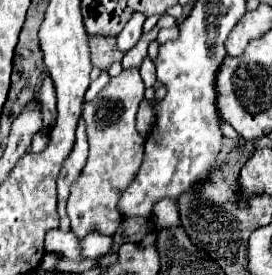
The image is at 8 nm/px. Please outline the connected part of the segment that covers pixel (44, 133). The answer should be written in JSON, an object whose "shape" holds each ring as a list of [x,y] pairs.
{"shape":[[[39,130],[35,136],[33,136],[33,144],[31,144],[31,151],[34,153],[42,152],[45,146],[49,144],[49,130]]]}

